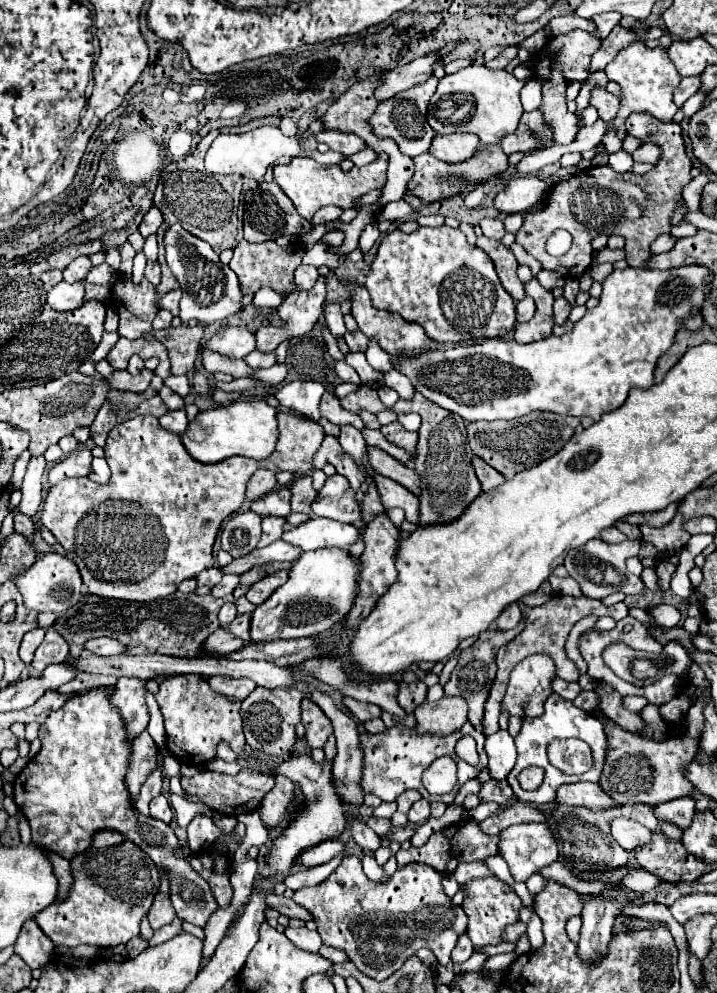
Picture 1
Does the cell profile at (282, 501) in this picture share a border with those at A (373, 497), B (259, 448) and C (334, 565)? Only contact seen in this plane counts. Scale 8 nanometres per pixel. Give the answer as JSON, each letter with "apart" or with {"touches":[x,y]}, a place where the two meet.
{"A":"apart","B":"apart","C":"apart"}

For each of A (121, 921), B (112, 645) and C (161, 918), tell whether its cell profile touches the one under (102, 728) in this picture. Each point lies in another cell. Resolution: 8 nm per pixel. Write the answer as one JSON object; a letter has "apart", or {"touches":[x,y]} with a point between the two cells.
{"A":{"touches":[143,852]},"B":"apart","C":{"touches":[168,887]}}

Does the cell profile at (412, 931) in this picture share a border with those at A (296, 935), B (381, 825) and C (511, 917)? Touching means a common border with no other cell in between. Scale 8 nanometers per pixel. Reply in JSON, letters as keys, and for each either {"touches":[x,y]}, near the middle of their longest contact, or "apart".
{"A":{"touches":[320,936]},"B":"apart","C":{"touches":[466,917]}}

